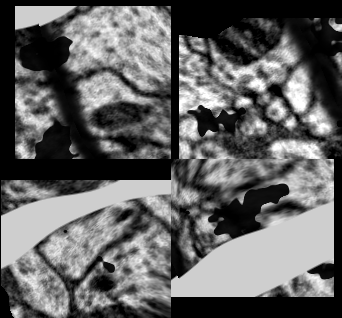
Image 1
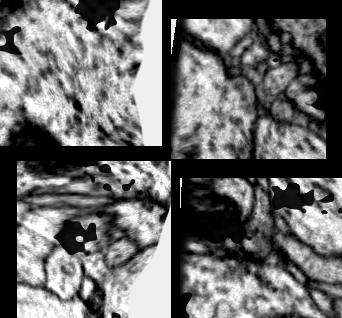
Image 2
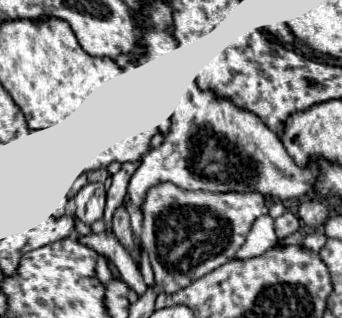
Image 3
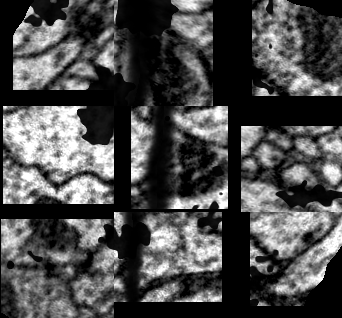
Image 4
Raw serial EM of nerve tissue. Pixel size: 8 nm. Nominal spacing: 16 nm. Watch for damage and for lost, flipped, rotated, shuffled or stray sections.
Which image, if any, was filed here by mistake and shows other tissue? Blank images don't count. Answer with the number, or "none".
2

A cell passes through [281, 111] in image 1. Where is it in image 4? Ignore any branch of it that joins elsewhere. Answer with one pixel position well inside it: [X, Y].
[270, 154]

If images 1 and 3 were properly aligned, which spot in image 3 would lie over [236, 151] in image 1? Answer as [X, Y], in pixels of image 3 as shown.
[333, 189]

